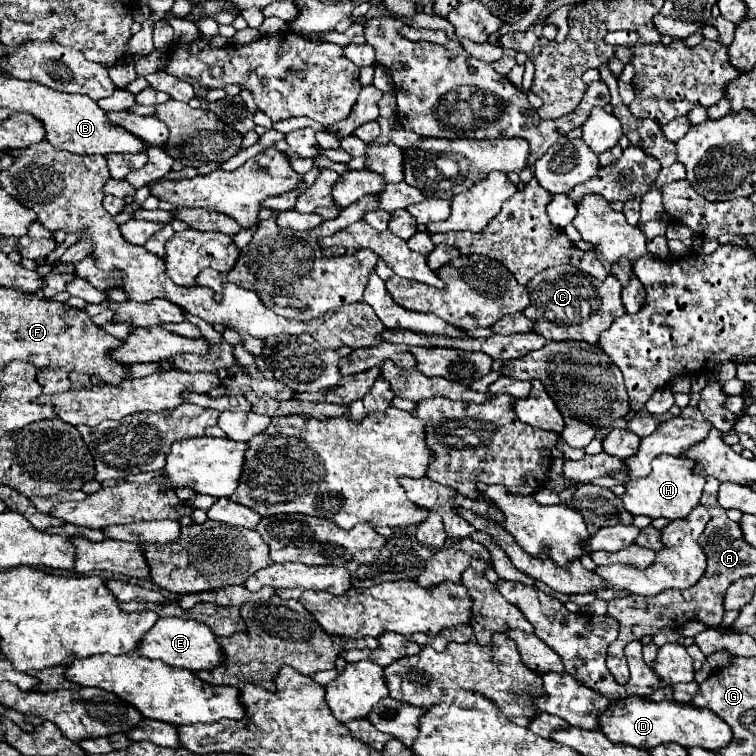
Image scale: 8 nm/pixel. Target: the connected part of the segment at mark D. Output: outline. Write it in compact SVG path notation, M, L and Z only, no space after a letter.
M626 697L612 703L612 707L600 715L600 731L610 741L628 743L638 749L652 749L660 743L680 743L682 747L702 747L714 751L732 739L730 727L708 709L696 709L674 701L652 701L646 697Z

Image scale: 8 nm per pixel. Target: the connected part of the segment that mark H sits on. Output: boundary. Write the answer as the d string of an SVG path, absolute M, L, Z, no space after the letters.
M660 455L652 461L652 471L648 477L626 483L626 493L620 495L620 499L630 515L646 515L650 519L664 517L668 521L674 521L688 517L688 511L692 511L700 503L702 489L704 479L698 477L698 473L694 473L692 461L684 457Z

